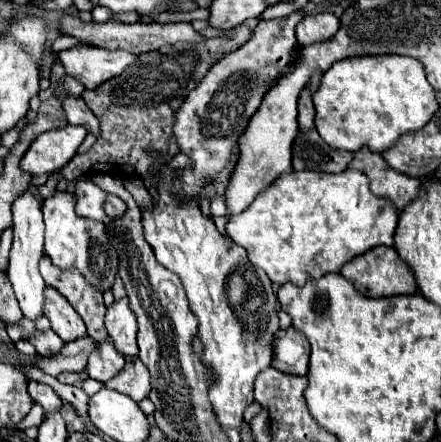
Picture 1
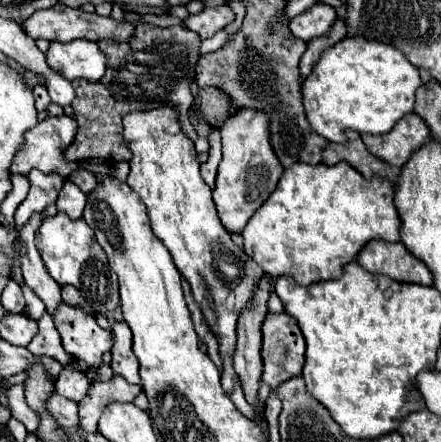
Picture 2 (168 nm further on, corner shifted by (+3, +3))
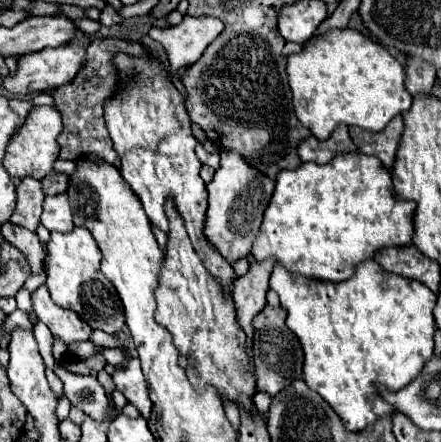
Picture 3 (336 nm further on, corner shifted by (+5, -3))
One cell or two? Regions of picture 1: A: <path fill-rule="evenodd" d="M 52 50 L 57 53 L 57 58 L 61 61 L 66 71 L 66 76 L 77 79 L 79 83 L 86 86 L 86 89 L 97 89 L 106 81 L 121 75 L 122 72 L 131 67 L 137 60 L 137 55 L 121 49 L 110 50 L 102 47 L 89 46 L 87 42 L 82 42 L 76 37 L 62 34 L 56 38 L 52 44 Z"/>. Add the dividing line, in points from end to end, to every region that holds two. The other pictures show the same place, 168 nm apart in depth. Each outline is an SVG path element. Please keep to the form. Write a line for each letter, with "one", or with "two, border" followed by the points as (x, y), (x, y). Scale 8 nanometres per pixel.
A: two, border (88, 45), (75, 45), (60, 50), (57, 53)

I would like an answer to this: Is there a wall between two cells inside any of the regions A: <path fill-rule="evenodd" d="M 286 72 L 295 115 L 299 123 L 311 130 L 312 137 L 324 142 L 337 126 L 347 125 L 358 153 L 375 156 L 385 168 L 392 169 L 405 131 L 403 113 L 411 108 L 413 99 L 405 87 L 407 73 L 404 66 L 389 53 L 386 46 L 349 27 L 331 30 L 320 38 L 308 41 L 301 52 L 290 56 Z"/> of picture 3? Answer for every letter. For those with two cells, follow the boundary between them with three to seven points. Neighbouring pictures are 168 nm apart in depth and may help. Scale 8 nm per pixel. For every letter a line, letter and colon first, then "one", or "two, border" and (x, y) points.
A: two, border (402, 115), (396, 115), (378, 131), (371, 131), (357, 126), (348, 127)

